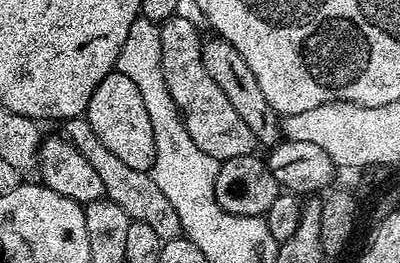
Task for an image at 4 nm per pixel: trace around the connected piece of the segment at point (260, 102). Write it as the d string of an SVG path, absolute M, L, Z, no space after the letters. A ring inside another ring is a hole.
M215 35L205 36L201 40L200 58L202 67L206 67L206 75L210 75L214 83L222 87L222 95L230 99L234 111L238 111L238 116L242 118L242 123L253 129L255 140L259 144L261 141L265 147L279 145L282 140L282 118L274 111L274 107L270 107L270 103L266 103L266 95L262 95L262 87L258 87L258 79L254 71L250 71L246 59L242 59L242 55L238 55L238 51L234 51L226 39Z

